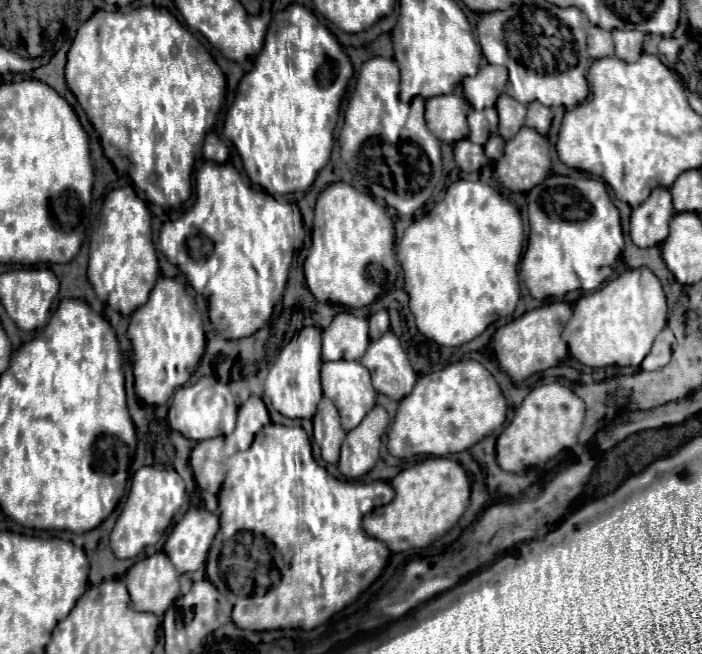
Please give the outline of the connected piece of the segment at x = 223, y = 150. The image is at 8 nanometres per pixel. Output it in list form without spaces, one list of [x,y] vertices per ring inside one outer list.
[[[210,132],[210,134],[206,136],[202,155],[206,160],[214,160],[214,162],[218,162],[218,164],[227,162],[229,159],[229,152],[228,148],[226,148],[226,144],[224,144],[214,132]]]

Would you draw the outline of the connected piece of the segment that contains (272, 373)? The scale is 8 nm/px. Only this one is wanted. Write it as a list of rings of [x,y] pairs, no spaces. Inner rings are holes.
[[[313,326],[302,328],[270,364],[268,378],[264,382],[264,394],[272,400],[272,406],[286,418],[312,418],[322,398],[320,334],[322,334],[320,328]]]

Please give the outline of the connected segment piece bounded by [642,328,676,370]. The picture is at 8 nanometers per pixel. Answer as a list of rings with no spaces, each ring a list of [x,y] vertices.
[[[664,328],[660,332],[660,336],[656,338],[654,346],[652,346],[652,352],[644,358],[642,362],[642,370],[658,370],[662,366],[666,366],[672,358],[672,344],[674,344],[674,334],[670,328]]]

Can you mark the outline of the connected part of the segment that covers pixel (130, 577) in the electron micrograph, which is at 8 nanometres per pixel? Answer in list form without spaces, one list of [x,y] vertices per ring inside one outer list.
[[[164,552],[138,560],[126,574],[126,586],[132,608],[156,616],[162,616],[180,592],[178,574]]]

